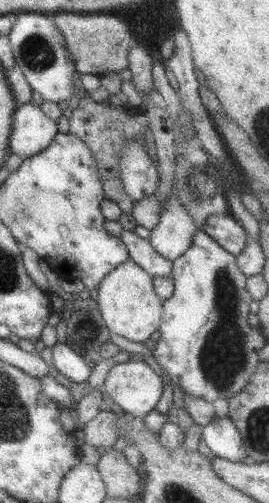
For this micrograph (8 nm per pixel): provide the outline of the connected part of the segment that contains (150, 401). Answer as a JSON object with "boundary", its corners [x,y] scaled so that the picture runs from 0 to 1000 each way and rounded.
{"boundary":[[[480,714],[413,728],[375,771],[398,801],[431,815],[532,833],[595,791],[599,759],[602,751],[539,720]]]}

